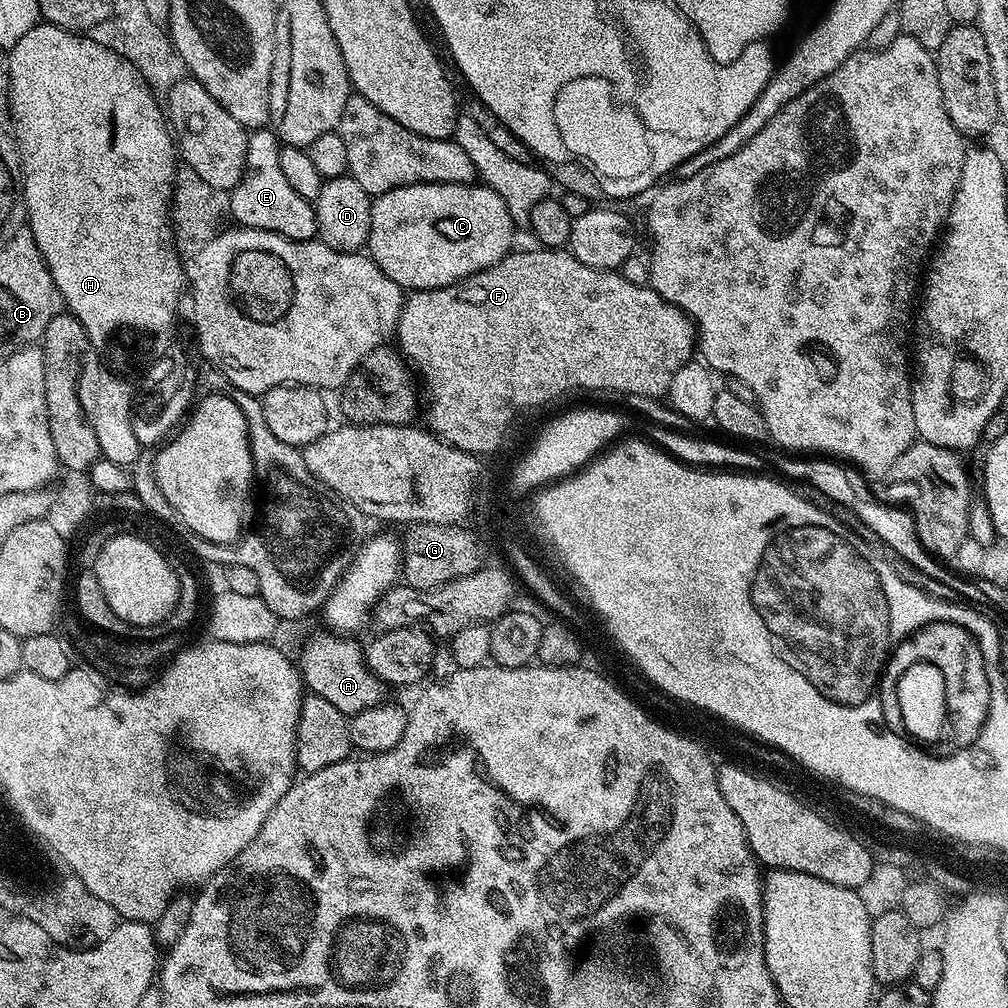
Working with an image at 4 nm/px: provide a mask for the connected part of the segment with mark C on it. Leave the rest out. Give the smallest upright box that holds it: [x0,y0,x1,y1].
[366,182,514,290]

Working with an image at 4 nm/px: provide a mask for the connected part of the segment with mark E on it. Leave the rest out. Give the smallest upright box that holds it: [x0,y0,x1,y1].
[230,127,318,240]

